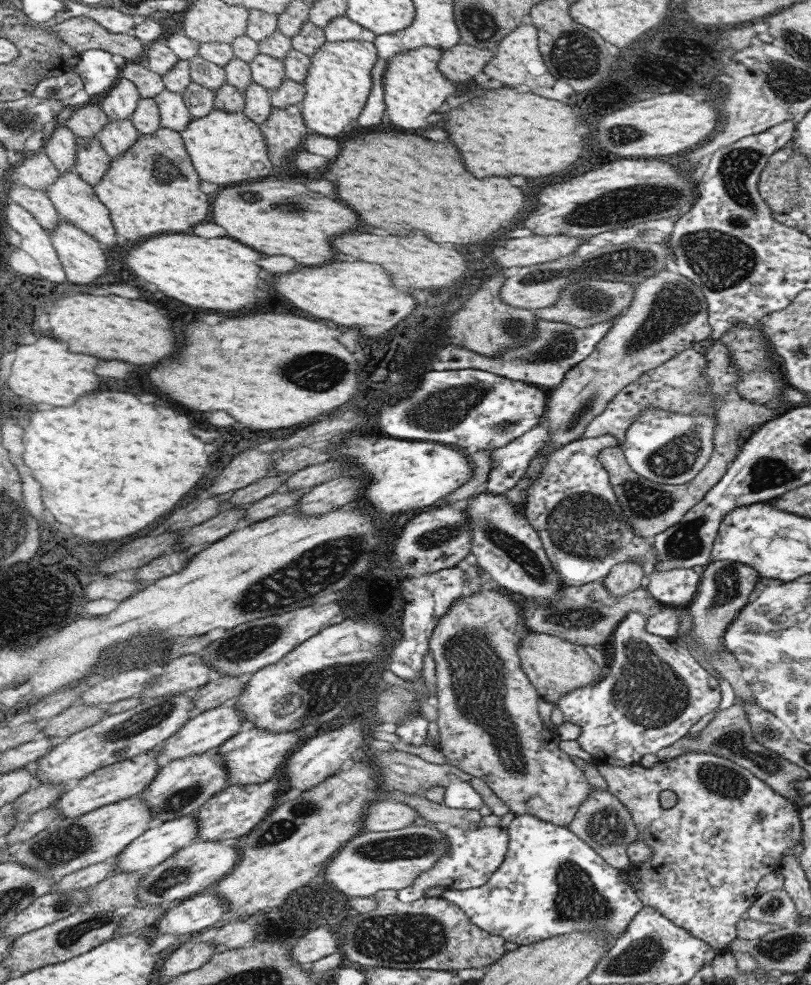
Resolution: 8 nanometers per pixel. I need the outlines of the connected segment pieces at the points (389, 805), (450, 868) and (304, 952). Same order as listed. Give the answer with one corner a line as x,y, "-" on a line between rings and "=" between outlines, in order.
376,802
364,818
364,832
385,832
409,827
420,817
418,811
400,802
=
443,827
444,837
448,839
449,849
447,853
433,864
431,869
425,870
424,874
420,874
416,878
416,882
412,886
406,886
397,890
397,897
404,902
412,902
413,900
418,900
419,898
425,897
425,890
427,888
432,888
440,886
446,890
450,889
468,889
483,886
490,880
492,874
498,870
498,867
502,864
504,857
506,856
506,851
508,850
509,835
504,827
480,827
478,829
467,829
462,827
=
324,927
310,931
304,940
294,942
292,960
298,965
311,966
316,960
330,956
338,951
338,939
330,934
330,929

